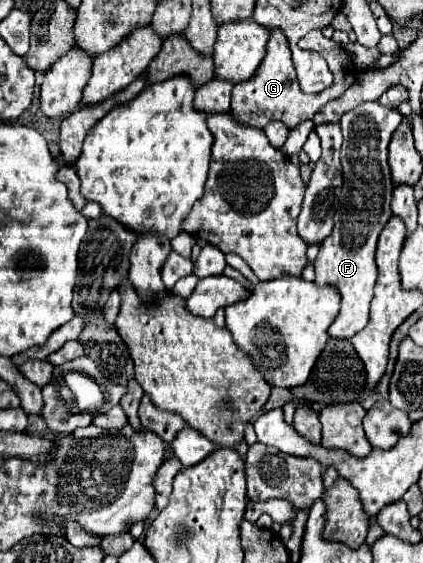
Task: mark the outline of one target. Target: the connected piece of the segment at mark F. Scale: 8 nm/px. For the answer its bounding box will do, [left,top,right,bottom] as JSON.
[315,103,401,339]

